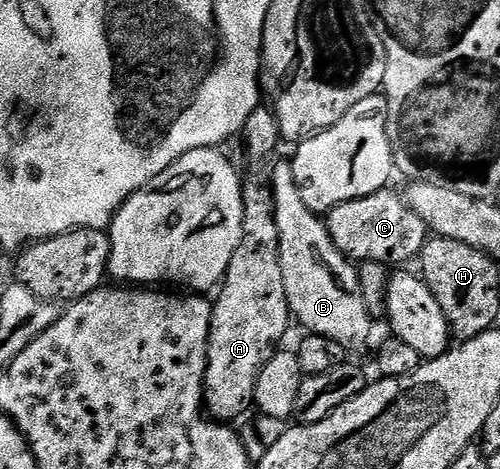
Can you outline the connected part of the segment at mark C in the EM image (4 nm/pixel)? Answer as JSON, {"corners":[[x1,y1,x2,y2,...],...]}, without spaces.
{"corners":[[392,189,376,191,367,197,359,197,346,203,336,203,327,213,325,227,329,230,331,241,337,246,339,253,345,255,346,260,353,262,354,259,354,264,357,265,380,263,389,269,397,269,402,265,409,265,405,263,411,262,412,259,414,262,420,256,425,240,430,238,431,235,429,228,425,226,419,215,409,208,408,203,398,192,396,195]]}

